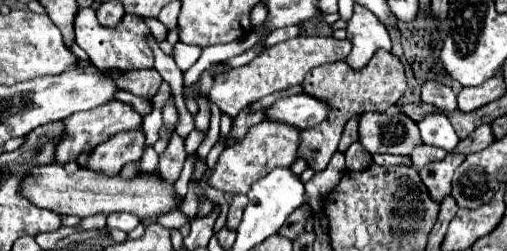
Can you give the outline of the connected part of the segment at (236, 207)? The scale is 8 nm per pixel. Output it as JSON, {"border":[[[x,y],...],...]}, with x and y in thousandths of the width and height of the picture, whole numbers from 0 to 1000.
{"border":[[[460,777],[456,809],[452,809],[452,857],[448,857],[448,896],[444,904],[452,904],[456,920],[464,920],[471,904],[483,817],[487,817],[487,777]]]}

